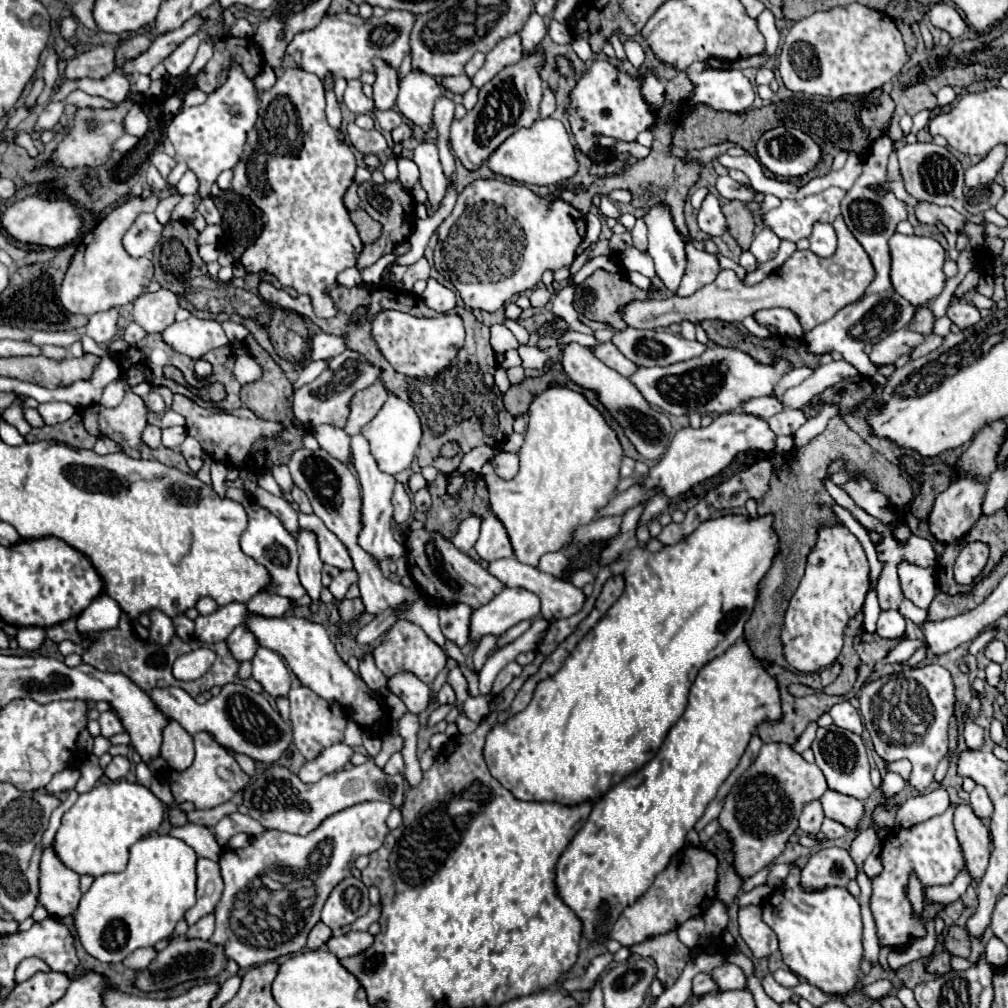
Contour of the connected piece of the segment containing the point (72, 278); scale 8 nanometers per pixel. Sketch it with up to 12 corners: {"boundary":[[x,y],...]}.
{"boundary":[[130,199],[84,235],[60,301],[90,317],[128,305],[154,279],[122,235],[150,199]]}

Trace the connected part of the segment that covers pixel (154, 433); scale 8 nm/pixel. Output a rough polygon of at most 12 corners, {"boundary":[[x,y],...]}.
{"boundary":[[148,425],[142,433],[144,443],[152,449],[160,447],[162,429]]}

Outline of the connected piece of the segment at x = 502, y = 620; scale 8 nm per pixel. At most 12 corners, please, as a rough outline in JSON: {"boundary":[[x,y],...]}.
{"boundary":[[504,589],[472,611],[470,641],[540,615],[530,591]]}

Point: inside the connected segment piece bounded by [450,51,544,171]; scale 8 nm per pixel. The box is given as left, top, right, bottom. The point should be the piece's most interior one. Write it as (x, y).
(510, 101)

